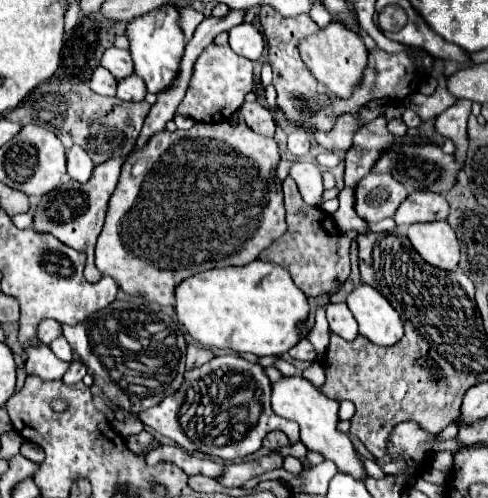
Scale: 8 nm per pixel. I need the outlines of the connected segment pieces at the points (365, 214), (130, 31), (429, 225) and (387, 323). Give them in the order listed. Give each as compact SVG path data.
M371 172L355 186L355 212L365 222L381 222L393 216L405 198L405 186L393 176Z
M163 4L161 8L155 8L143 16L137 16L127 24L125 34L129 38L129 50L135 64L135 74L145 80L147 90L153 94L165 90L173 82L173 76L177 76L177 64L185 48L185 36L183 36L179 18L181 18L179 6Z
M445 220L413 224L407 238L413 248L433 266L443 270L455 270L459 262L459 240L453 228Z
M369 284L347 296L347 306L359 322L359 334L377 346L393 346L403 338L403 322L395 308Z

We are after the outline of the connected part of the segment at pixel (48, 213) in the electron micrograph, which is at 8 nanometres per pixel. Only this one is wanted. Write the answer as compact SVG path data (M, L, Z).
M113 158L107 160L105 164L95 166L93 176L89 178L89 182L79 184L79 182L65 182L61 186L57 186L53 192L45 194L39 202L39 208L35 210L35 222L33 228L37 228L37 232L51 232L53 236L57 236L61 242L65 242L67 246L85 252L87 262L85 262L85 280L87 282L99 282L101 280L101 272L95 268L93 264L93 250L95 250L95 242L97 236L103 228L103 220L105 220L105 210L107 210L107 202L117 186L119 180L119 168L123 164L123 158Z

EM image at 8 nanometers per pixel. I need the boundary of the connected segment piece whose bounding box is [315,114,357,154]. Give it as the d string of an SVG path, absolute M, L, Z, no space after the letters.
M341 114L335 118L335 126L329 132L315 132L319 144L329 152L345 152L351 146L351 138L357 130L355 114Z

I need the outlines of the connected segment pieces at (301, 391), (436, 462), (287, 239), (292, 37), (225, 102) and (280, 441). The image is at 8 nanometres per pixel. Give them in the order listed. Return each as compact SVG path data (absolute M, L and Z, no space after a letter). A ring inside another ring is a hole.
M293 376L293 378L281 378L279 382L273 384L273 396L271 396L271 406L273 412L295 420L301 428L301 442L307 446L307 450L319 452L325 460L331 460L337 464L339 472L345 472L349 476L353 476L355 480L365 480L367 472L363 466L363 460L359 458L353 442L349 440L349 436L345 432L337 430L339 424L339 404L331 398L327 398L319 388L315 388L309 380L305 380L303 376Z
M441 450L441 452L435 452L433 458L431 458L431 468L437 468L437 470L451 470L453 466L453 456L455 452L453 450Z
M289 176L283 180L283 194L287 210L287 232L269 248L265 248L259 260L287 268L293 282L303 290L305 296L331 294L335 280L347 280L349 276L349 244L355 238L355 232L341 234L329 214L317 206L307 206L297 190L297 184L293 184L293 178Z
M261 6L259 22L267 38L267 52L269 52L267 62L273 70L273 86L277 90L277 104L293 124L299 124L301 120L305 120L305 110L311 108L311 102L323 102L323 104L327 102L325 96L317 94L317 82L313 80L311 72L305 68L299 56L299 42L303 42L311 34L317 34L319 26L307 14L301 14L297 18L283 18L283 16L277 16L277 12L273 12L269 6Z
M209 44L195 62L191 84L187 88L183 102L179 104L177 114L189 116L197 122L229 120L229 116L241 108L245 94L251 90L253 90L253 62L245 60L243 56L237 56L229 46Z
M269 432L269 434L265 436L265 440L263 440L263 446L273 452L273 450L277 450L277 448L281 448L281 446L289 446L289 438L287 438L287 434L283 434L283 432Z

